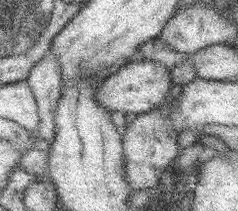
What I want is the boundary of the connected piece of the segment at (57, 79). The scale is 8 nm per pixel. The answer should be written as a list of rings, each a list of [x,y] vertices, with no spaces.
[[[49,52],[37,63],[26,80],[33,89],[39,107],[40,123],[37,133],[51,145],[57,136],[56,110],[63,96],[63,67],[57,54]]]

